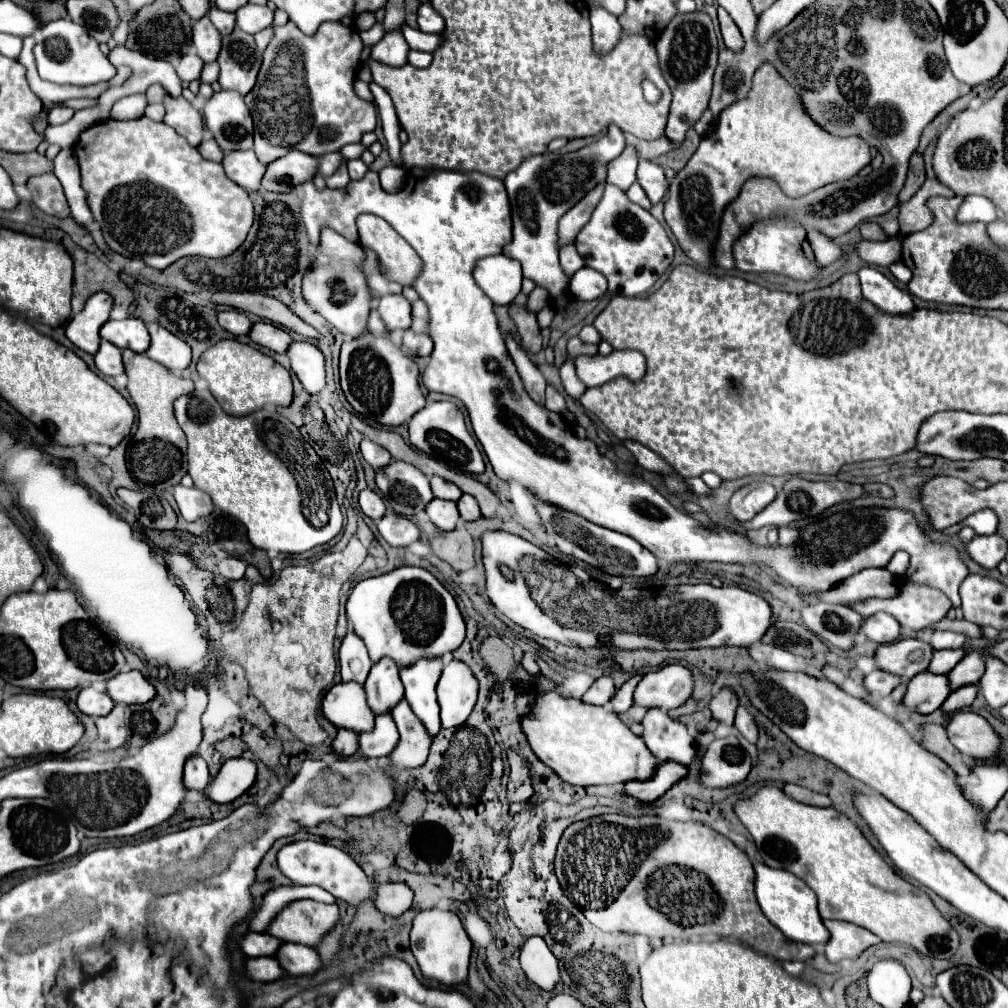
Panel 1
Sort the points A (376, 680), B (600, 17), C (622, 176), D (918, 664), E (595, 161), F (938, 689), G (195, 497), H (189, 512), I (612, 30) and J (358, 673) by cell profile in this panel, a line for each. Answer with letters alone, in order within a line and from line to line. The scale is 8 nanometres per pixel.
A
B I
C
D
E
F
G H
J

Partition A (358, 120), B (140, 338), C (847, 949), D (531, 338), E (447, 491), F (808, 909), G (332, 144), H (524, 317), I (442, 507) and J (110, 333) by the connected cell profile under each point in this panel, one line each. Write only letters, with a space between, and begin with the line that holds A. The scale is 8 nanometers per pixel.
A G
B J
C
D H
E
F
I

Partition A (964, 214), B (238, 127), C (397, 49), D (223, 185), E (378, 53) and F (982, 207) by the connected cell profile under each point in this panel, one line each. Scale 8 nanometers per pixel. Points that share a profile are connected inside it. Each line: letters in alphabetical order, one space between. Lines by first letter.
A F
B
C E
D

